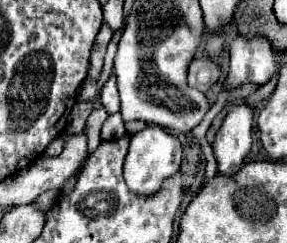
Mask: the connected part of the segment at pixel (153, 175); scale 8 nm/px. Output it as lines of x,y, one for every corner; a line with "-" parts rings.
147,125
143,131
129,135
129,151
125,157
125,181
137,195
151,195
159,191
163,179
179,171
181,165
181,143
175,135
163,131
163,127

